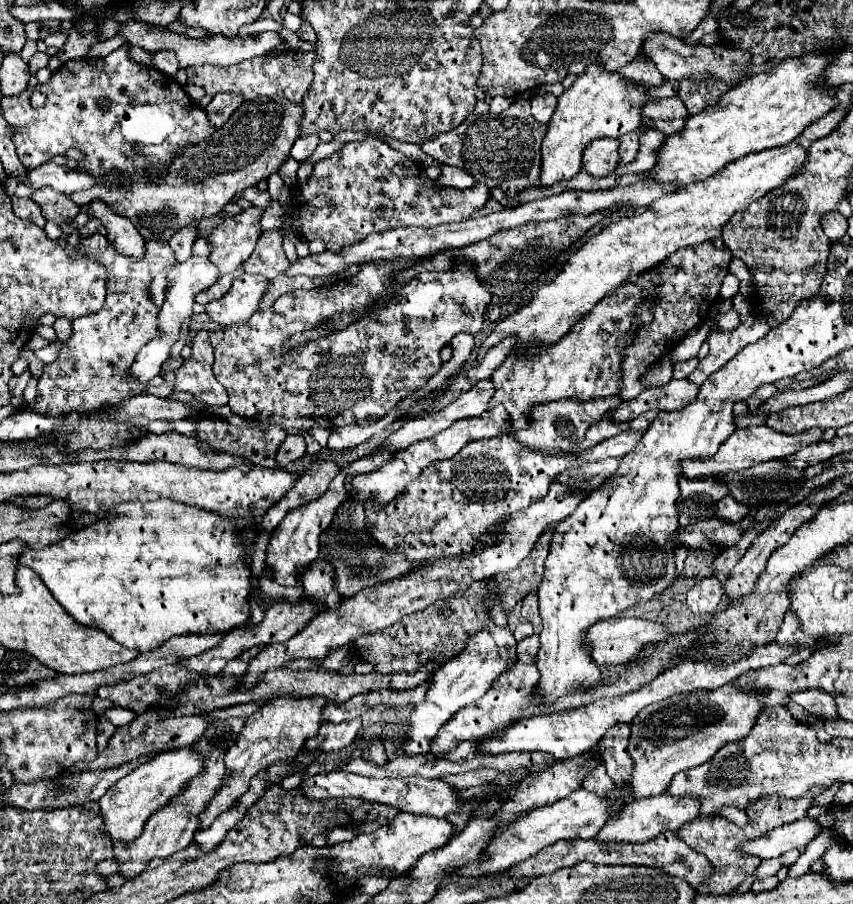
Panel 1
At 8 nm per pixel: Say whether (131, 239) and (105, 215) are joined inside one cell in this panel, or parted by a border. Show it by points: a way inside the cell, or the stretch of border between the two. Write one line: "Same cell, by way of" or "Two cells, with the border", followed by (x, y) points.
Same cell, by way of (130, 239)

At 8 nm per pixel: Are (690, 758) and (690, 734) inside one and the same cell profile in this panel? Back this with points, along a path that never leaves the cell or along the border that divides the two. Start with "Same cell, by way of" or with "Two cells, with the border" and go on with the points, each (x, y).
Same cell, by way of (687, 746)

